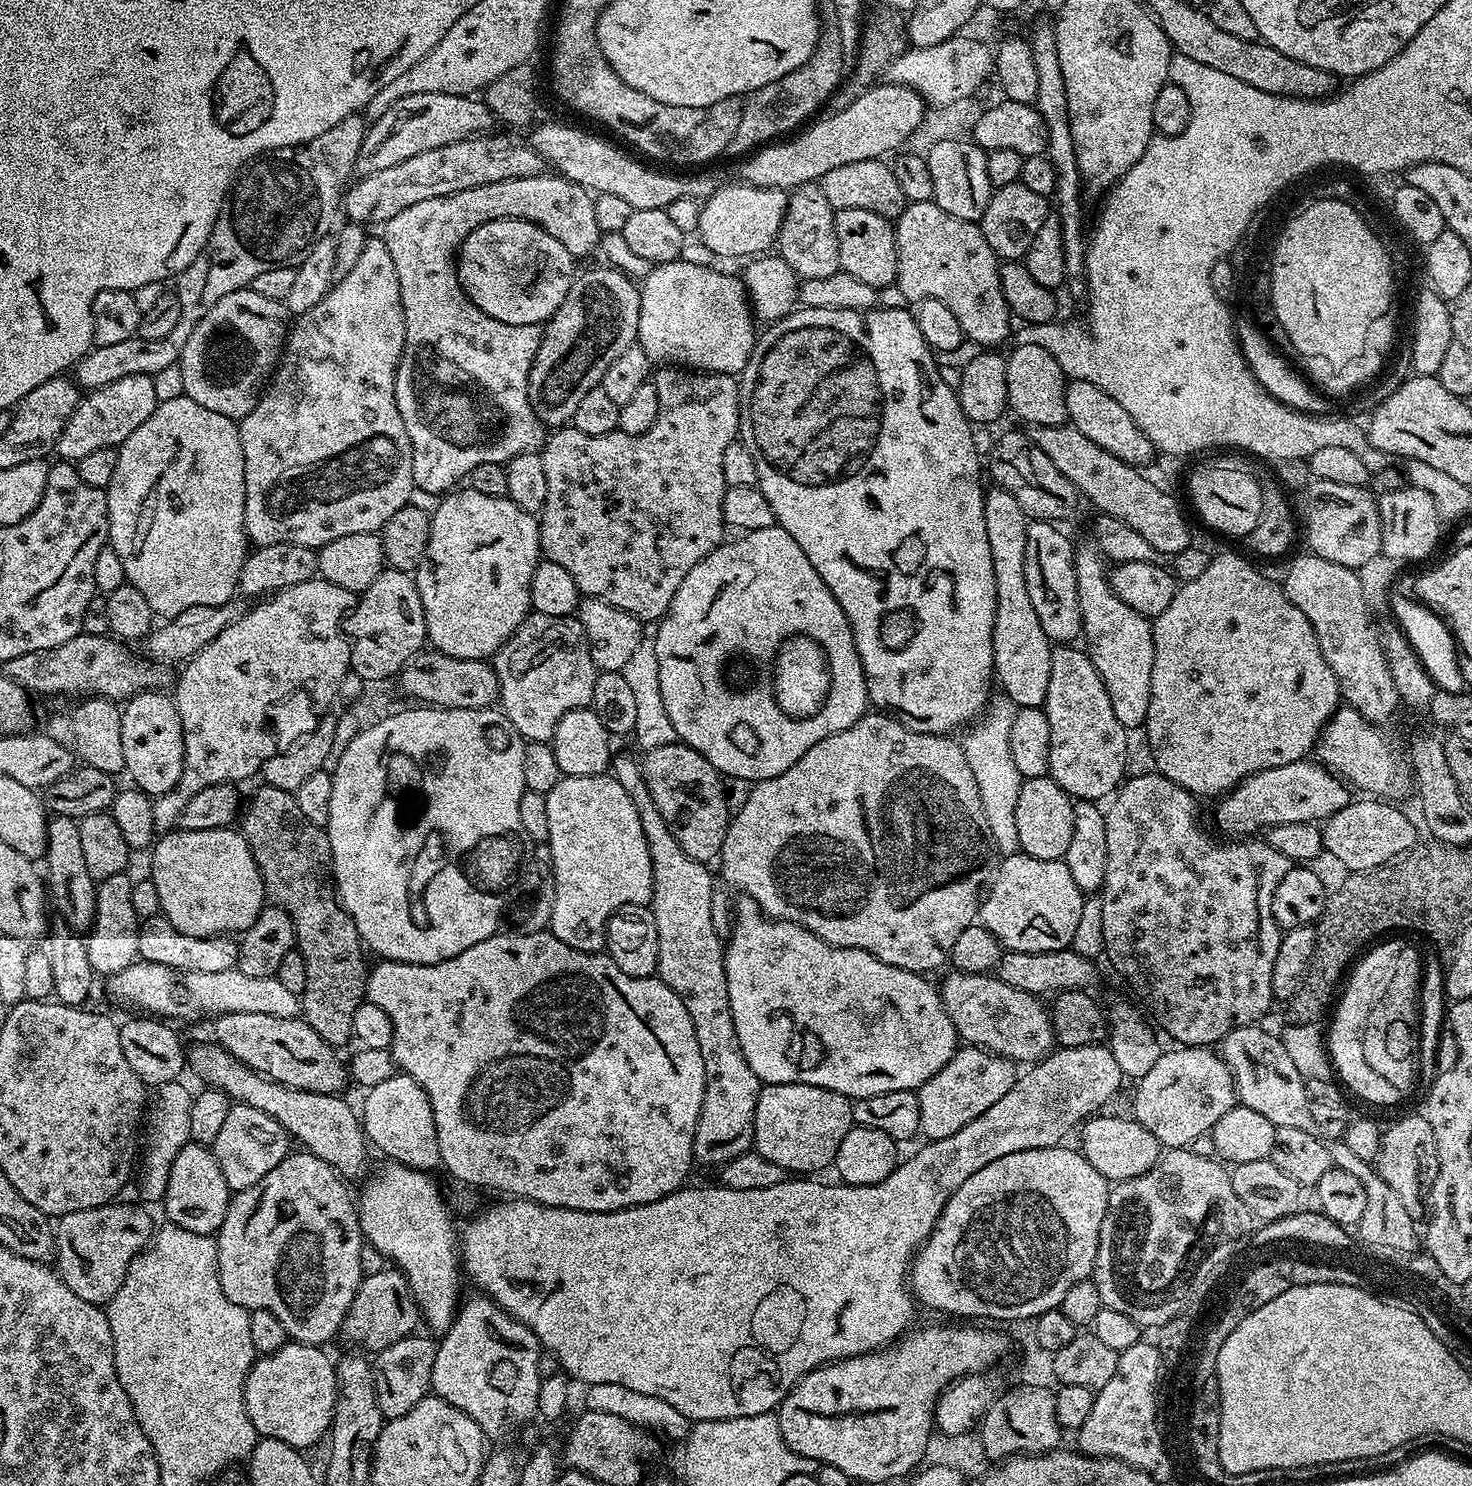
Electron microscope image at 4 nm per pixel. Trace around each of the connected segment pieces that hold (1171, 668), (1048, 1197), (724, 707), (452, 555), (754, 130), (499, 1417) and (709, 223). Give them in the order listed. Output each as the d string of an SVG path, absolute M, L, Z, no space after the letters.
M1236 552L1213 555L1208 561L1206 571L1199 578L1194 578L1194 582L1180 584L1170 606L1166 606L1166 610L1162 610L1162 614L1152 620L1154 674L1150 678L1150 710L1146 729L1148 728L1148 744L1152 747L1152 760L1156 763L1153 765L1160 775L1170 778L1170 782L1182 786L1197 798L1219 798L1256 772L1270 770L1274 766L1290 766L1290 762L1305 759L1315 749L1316 741L1328 725L1328 720L1342 704L1340 687L1330 666L1326 666L1326 658L1322 658L1314 626L1310 626L1306 614L1302 614L1302 610L1298 610L1298 606L1290 602L1283 587L1277 581L1275 584L1270 577L1263 576L1251 564L1253 561L1248 560L1243 560Z
M1057 1146L1055 1148L1039 1148L1038 1150L1022 1150L1014 1154L1006 1154L1006 1158L998 1158L994 1162L990 1162L990 1166L982 1166L982 1170L978 1170L978 1174L970 1174L970 1178L966 1178L966 1182L962 1182L962 1186L958 1186L958 1190L954 1190L954 1194L950 1194L950 1198L946 1202L946 1206L942 1210L942 1214L938 1218L938 1222L934 1226L934 1230L928 1235L928 1241L920 1247L910 1265L910 1287L913 1297L921 1305L924 1304L928 1308L937 1308L940 1312L949 1312L952 1318L972 1318L968 1316L985 1316L985 1321L996 1322L992 1320L1028 1320L1041 1316L1043 1312L1048 1312L1052 1308L1059 1308L1062 1298L1066 1298L1066 1290L1070 1290L1070 1286L1074 1286L1074 1282L1082 1282L1089 1279L1092 1275L1092 1268L1096 1264L1096 1251L1098 1250L1098 1238L1102 1230L1102 1218L1108 1213L1108 1194L1110 1191L1110 1182L1102 1174L1098 1174L1098 1170L1094 1170L1094 1166L1090 1166L1090 1162L1085 1158L1084 1153L1075 1147Z
M779 526L746 532L737 535L735 538L737 540L729 539L727 542L719 544L710 554L706 554L706 558L702 558L702 562L698 562L698 566L694 566L694 570L690 570L690 574L686 574L686 578L682 578L682 586L678 586L678 594L674 594L674 598L670 602L666 614L661 616L656 624L658 679L662 685L662 702L666 706L666 714L670 714L670 722L674 722L674 730L676 731L677 737L679 737L683 743L688 744L696 750L699 754L704 755L709 762L714 765L717 771L725 777L729 778L729 776L733 776L736 780L759 782L766 778L774 778L778 774L782 774L782 770L790 770L790 766L794 766L794 762L798 762L798 758L802 758L802 754L806 754L806 750L810 750L810 746L822 742L822 738L830 738L830 734L838 734L842 730L846 730L850 726L857 724L869 711L870 701L868 698L868 691L866 690L866 678L864 677L864 671L862 670L862 662L860 661L860 655L856 649L856 639L852 633L850 622L846 618L842 606L838 606L836 595L829 590L826 586L826 582L822 582L818 570L814 570L810 558L806 558L806 554L802 554L802 546L798 546L798 542L794 542L794 538L790 534L786 534L786 530Z
M467 486L459 490L452 490L441 499L436 512L431 513L432 525L430 526L430 538L426 546L424 561L414 573L414 579L418 586L418 594L422 598L422 610L426 618L426 630L428 631L427 643L435 651L442 654L450 654L454 658L474 658L475 660L488 660L495 657L496 651L515 634L518 626L532 612L532 599L530 598L530 582L534 578L534 570L542 559L540 551L540 525L537 517L531 512L522 510L513 500L507 496L502 498L490 498L490 494L478 494L478 490Z
M835 22L825 23L820 33L818 46L806 63L798 66L798 70L778 78L778 82L770 82L770 86L762 86L747 97L741 110L741 121L738 123L737 133L734 134L733 140L728 146L727 155L743 157L745 154L799 129L805 122L811 121L821 111L819 108L823 104L825 107L831 101L837 88L840 87L842 82L837 80L836 76L839 76L841 80L845 79L844 63L846 63L846 57L844 47L840 44L838 26Z
M483 1294L475 1295L476 1296L470 1297L469 1300L467 1297L467 1299L459 1305L456 1318L452 1321L452 1325L450 1325L447 1332L439 1337L436 1345L436 1357L434 1358L434 1370L432 1371L431 1391L435 1393L435 1395L442 1397L446 1402L450 1402L450 1406L454 1406L458 1410L465 1412L470 1418L474 1418L474 1422L478 1422L478 1426L483 1430L485 1437L487 1437L489 1441L500 1440L503 1436L508 1436L511 1432L518 1431L531 1416L535 1417L537 1415L538 1386L542 1379L540 1371L538 1370L538 1358L540 1357L542 1349L540 1347L539 1338L522 1322L515 1320L509 1312L502 1311L502 1309L493 1302L491 1296Z
M747 182L717 187L703 201L698 237L716 256L752 258L764 254L777 243L789 197L778 188L756 188Z

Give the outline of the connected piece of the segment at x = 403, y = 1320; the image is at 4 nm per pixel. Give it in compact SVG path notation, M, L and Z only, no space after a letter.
M385 1266L377 1272L369 1272L361 1279L358 1294L354 1294L354 1302L350 1302L350 1310L346 1310L346 1318L339 1330L352 1344L368 1354L386 1350L386 1346L394 1346L394 1342L402 1342L402 1338L413 1335L416 1327L421 1327L422 1317L416 1304L408 1280L403 1272L395 1266Z

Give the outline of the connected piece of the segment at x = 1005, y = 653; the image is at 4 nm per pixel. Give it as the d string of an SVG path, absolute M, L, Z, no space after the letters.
M995 486L984 493L984 517L986 539L990 542L990 558L994 562L994 590L996 613L994 614L994 673L999 691L1017 708L1043 708L1046 686L1050 686L1050 662L1052 641L1046 638L1038 613L1030 603L1026 591L1026 530L1030 523L1014 494Z

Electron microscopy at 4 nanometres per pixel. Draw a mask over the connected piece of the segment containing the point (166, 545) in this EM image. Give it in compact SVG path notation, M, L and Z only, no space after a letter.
M185 395L157 403L154 414L120 444L118 466L114 466L114 478L110 478L106 491L110 547L122 558L127 583L145 596L157 617L171 618L190 606L216 608L237 595L244 559L250 551L244 530L246 482L237 421L198 406Z

